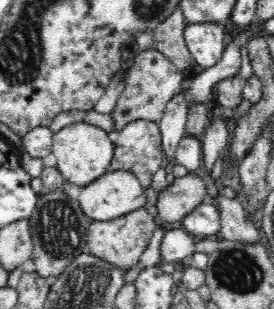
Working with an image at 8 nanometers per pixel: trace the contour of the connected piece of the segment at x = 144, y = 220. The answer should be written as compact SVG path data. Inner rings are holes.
M141 208L113 220L92 221L87 230L86 242L83 245L89 247L91 255L105 259L115 267L129 270L139 262L156 229L157 224L153 214L145 208Z

